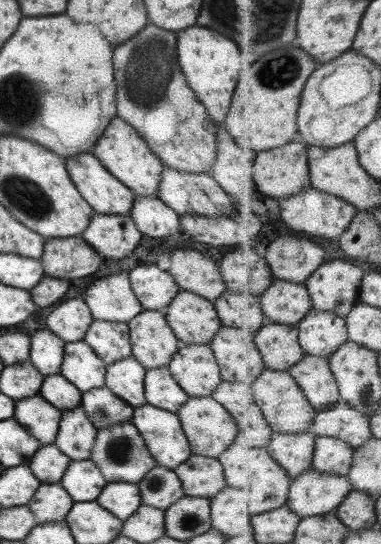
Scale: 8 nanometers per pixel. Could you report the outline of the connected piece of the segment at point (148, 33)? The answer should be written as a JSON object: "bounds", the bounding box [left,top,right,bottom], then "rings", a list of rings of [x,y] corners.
{"bounds":[114,25,219,174],"rings":[[[146,25],[136,37],[114,49],[116,116],[136,130],[163,167],[190,174],[207,174],[216,157],[219,124],[208,117],[178,71],[174,49],[174,35],[154,25]]]}

